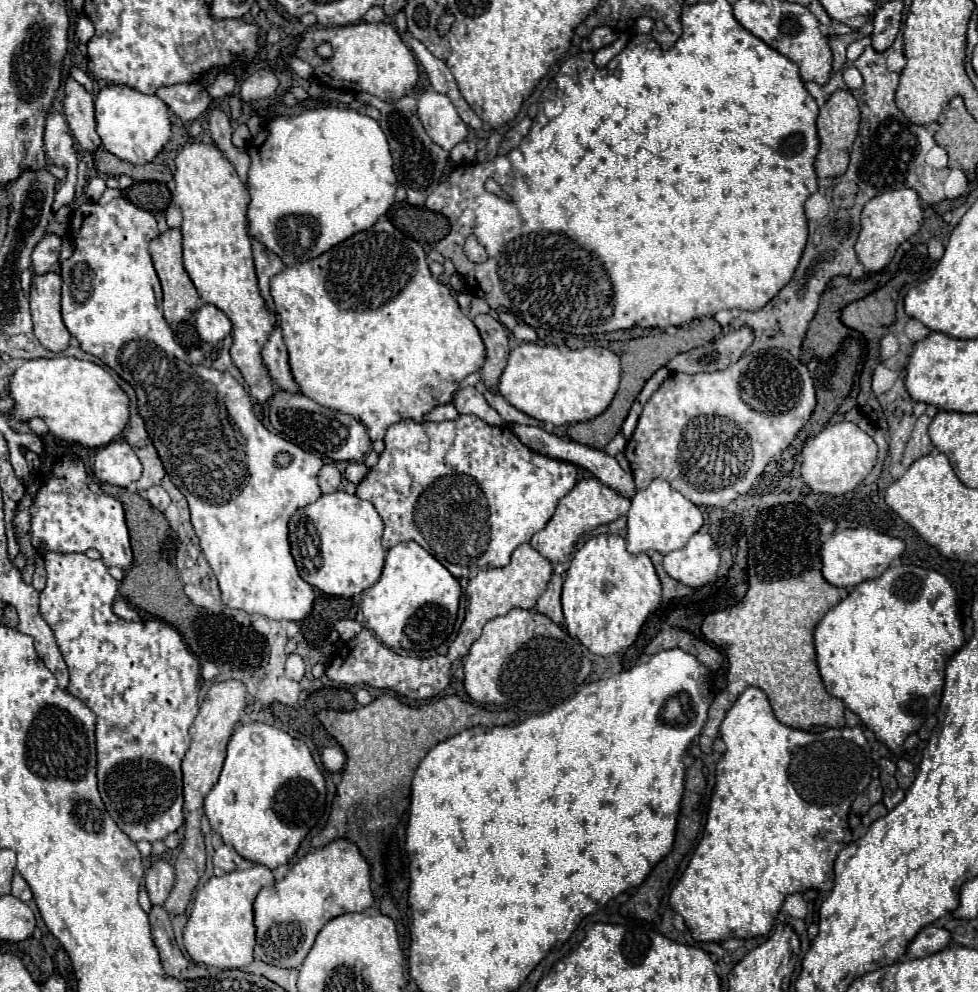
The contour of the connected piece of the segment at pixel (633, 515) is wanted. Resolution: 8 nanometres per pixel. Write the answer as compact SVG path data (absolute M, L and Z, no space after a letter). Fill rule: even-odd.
M652 480L646 490L636 492L632 498L632 506L628 512L628 552L640 554L648 550L656 550L660 554L668 554L672 550L680 550L686 546L692 534L696 534L704 524L704 516L696 504L692 504L684 494L672 490L666 480Z

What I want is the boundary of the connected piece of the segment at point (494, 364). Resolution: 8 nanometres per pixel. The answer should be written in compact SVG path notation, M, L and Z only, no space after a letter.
M492 314L474 316L474 324L486 344L486 362L480 370L482 382L490 392L498 394L498 380L506 368L506 360L510 354L506 328Z

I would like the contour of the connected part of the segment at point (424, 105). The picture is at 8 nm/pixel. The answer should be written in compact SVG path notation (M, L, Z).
M426 90L418 100L418 118L434 144L452 150L468 134L468 126L458 116L454 104L446 94Z

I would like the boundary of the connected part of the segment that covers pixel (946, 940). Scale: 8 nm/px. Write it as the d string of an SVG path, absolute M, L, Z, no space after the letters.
M926 926L912 940L906 956L908 958L924 958L924 956L930 956L930 954L944 950L948 944L950 944L950 932L946 928Z

